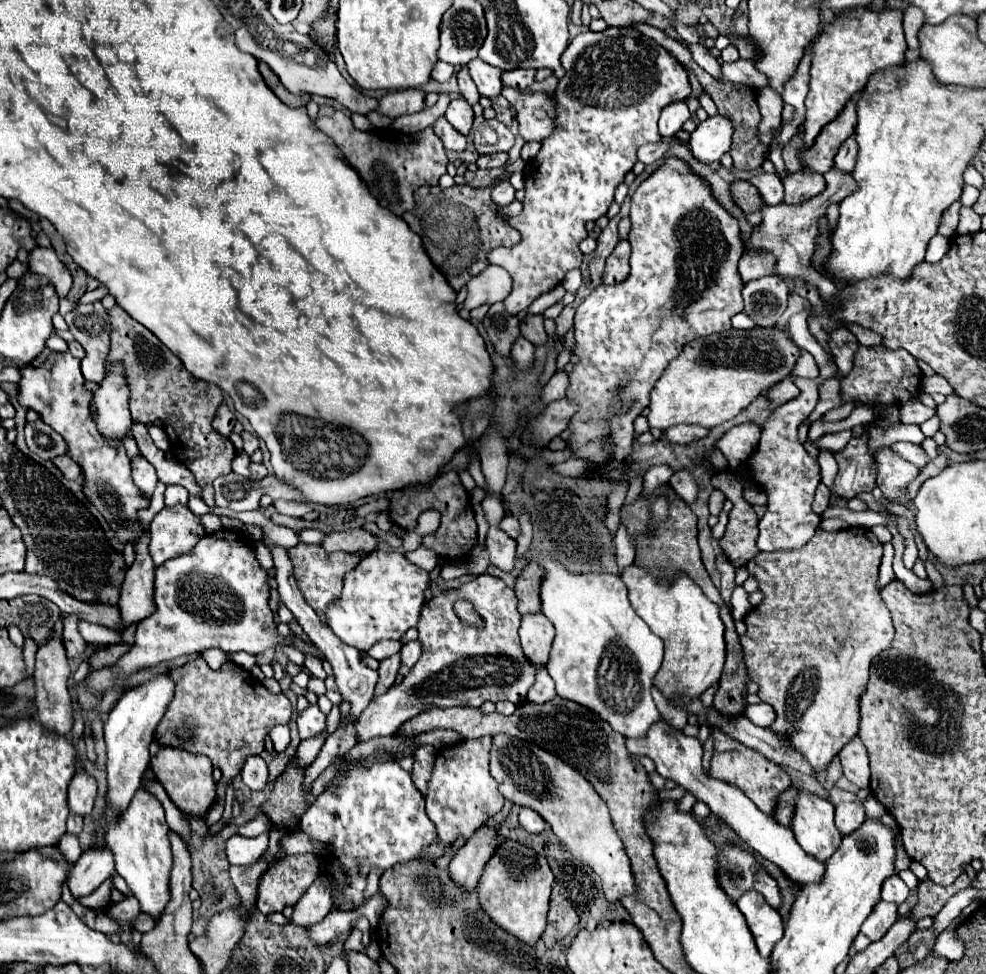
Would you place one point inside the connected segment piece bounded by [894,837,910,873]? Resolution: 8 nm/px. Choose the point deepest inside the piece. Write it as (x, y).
(902, 861)

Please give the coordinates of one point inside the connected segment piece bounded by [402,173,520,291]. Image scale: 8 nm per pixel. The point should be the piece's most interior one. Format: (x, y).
(459, 226)

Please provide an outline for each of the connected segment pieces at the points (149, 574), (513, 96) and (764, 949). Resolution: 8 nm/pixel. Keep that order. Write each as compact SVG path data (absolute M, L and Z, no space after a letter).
M148 531L140 537L136 545L136 561L126 571L122 593L120 593L120 613L126 625L138 623L154 613L154 563L148 553Z
M502 87L502 97L516 109L520 135L526 141L542 141L554 131L554 99L548 93L526 93L522 89Z
M748 891L738 899L738 909L746 917L746 923L754 935L758 951L762 957L770 957L772 947L782 939L784 925L780 913L772 909L764 897L756 891Z

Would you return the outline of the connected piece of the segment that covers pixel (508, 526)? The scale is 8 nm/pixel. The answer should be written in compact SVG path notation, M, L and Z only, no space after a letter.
M504 517L502 521L500 521L500 525L498 525L502 531L506 531L512 539L516 539L518 537L518 533L520 533L520 523L518 523L518 519L516 517Z

